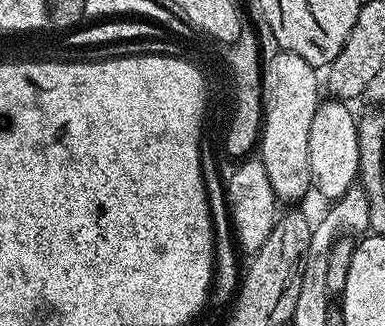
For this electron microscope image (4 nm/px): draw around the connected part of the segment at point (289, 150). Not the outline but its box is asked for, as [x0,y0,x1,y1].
[254,16,322,202]

